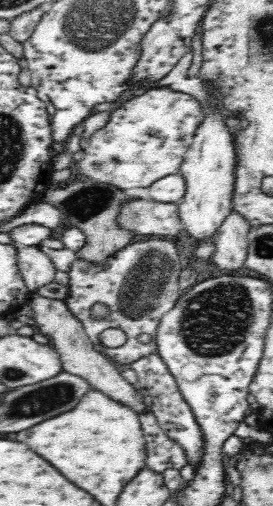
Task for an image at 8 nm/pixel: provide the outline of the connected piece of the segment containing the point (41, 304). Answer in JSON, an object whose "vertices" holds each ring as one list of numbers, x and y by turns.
{"vertices":[[33,295,28,300,28,304,32,309,32,316,40,329,40,333,53,341,53,348,59,353,63,372,86,379,99,391,105,391,109,397,129,404,137,413,147,411,143,396,135,389,134,385,131,385,122,376,118,370,118,365,115,366,115,364,110,363,105,354,93,348,94,343,87,335,83,322,79,321,77,316,69,310,64,299,43,298]]}

